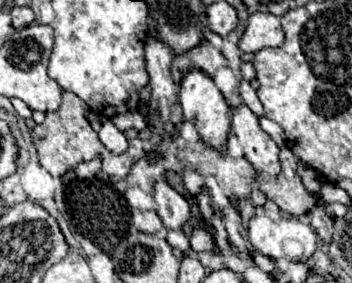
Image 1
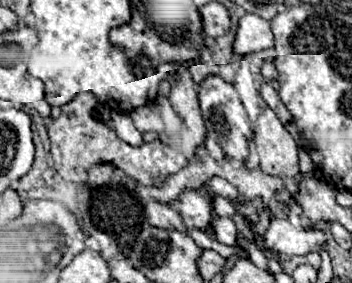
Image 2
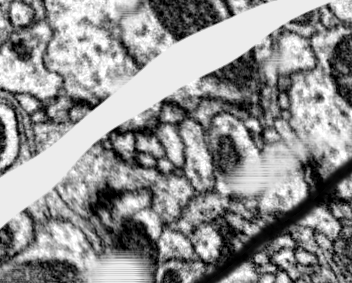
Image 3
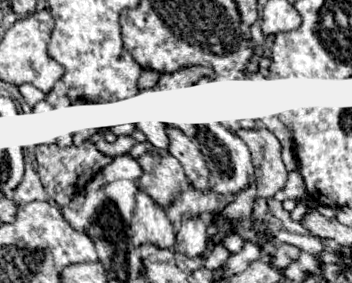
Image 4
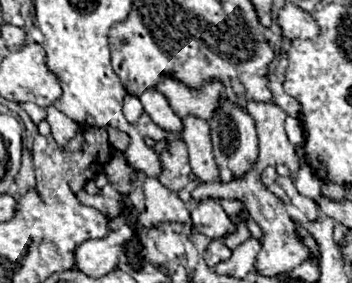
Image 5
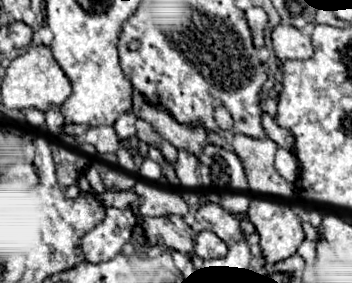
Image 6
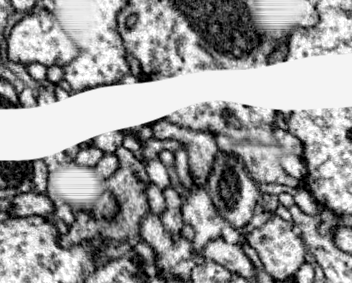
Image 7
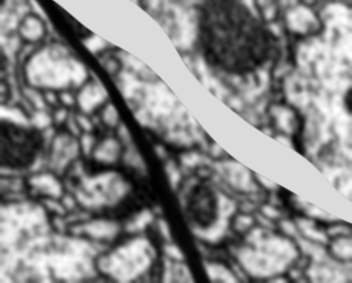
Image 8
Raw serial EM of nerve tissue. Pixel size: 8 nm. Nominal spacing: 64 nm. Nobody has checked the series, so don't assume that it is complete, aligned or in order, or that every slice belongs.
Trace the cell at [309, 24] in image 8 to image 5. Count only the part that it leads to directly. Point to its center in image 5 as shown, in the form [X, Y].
[297, 25]

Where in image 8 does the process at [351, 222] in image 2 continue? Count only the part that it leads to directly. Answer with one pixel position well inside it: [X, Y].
[346, 247]

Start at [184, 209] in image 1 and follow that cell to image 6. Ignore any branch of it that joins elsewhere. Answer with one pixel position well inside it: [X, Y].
[213, 217]

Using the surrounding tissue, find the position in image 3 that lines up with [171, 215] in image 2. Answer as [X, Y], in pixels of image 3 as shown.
[179, 245]

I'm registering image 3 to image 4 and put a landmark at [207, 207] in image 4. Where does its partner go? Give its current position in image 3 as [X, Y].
[223, 220]

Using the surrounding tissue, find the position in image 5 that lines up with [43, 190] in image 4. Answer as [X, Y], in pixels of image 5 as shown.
[36, 190]

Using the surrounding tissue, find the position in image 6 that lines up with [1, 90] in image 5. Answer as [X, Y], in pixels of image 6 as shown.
[0, 98]

